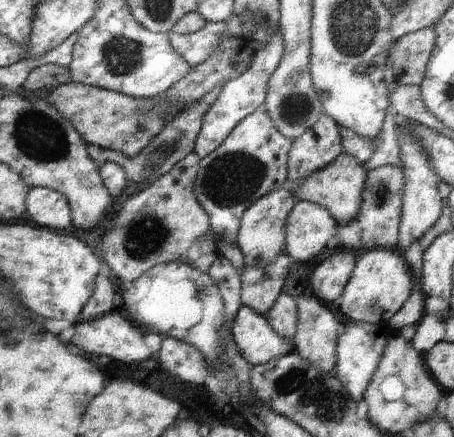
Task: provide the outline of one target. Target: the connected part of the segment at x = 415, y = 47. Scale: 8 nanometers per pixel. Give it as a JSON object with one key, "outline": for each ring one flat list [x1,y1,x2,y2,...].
{"outline":[[423,28,395,39,389,57,397,84,420,86,435,49,435,38,433,28]]}

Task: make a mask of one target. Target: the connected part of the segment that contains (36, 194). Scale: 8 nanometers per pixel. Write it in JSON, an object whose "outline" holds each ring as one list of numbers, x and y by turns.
{"outline":[[31,187,26,196,26,212,40,227,64,230,72,224,71,206,64,194,54,189]]}

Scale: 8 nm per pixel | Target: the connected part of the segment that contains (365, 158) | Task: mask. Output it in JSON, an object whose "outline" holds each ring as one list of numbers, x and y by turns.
{"outline":[[387,108,385,113,386,120,382,130,372,140,360,138,349,128,341,127,340,129,343,152,361,162,366,172,372,172,375,168,386,165,402,168,398,146,399,117,392,108]]}

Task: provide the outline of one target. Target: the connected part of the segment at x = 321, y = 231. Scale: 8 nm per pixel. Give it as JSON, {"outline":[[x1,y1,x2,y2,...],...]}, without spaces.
{"outline":[[296,200,286,221,286,253,295,261,309,262,336,235,336,225,323,206]]}

